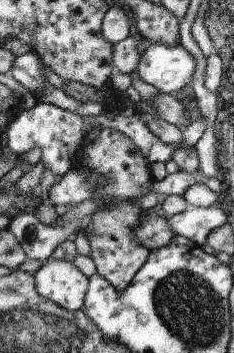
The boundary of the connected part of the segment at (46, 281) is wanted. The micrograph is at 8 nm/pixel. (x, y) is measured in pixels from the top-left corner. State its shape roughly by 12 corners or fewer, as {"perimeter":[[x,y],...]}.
{"perimeter":[[48,260],[33,275],[40,296],[83,308],[89,278],[74,263]]}

